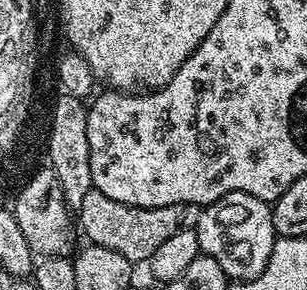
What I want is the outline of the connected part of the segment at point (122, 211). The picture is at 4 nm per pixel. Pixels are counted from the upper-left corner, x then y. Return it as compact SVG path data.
M91 191L82 198L82 206L78 210L78 228L84 231L88 244L106 246L106 250L118 250L122 258L133 262L146 262L173 234L178 230L195 228L200 221L202 208L199 204L175 204L174 206L130 206L126 202L114 202L114 198L106 198L106 194Z

